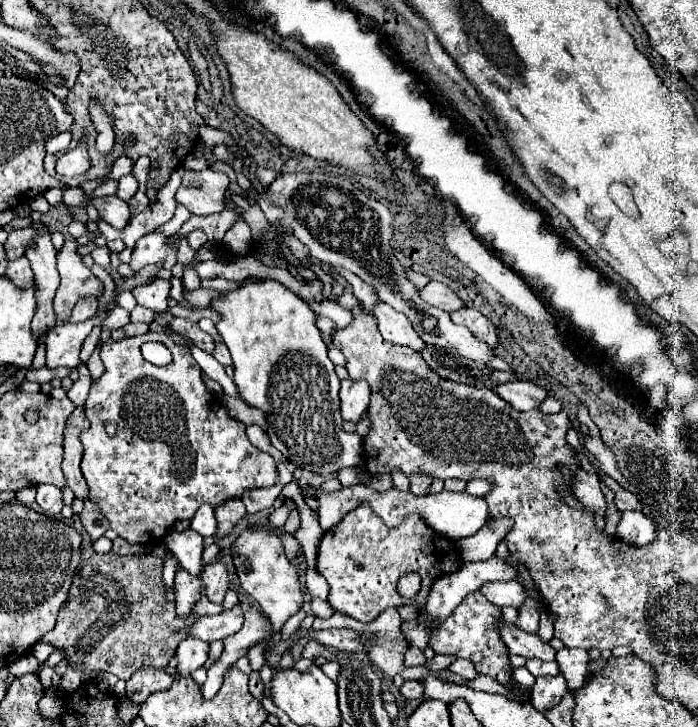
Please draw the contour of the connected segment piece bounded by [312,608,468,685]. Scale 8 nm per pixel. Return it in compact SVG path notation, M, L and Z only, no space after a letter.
M389 608L389 610L385 610L383 614L379 614L377 616L377 620L373 620L373 622L362 623L359 622L345 614L341 614L339 612L335 612L330 618L320 619L315 618L312 629L314 631L319 631L327 628L349 628L352 630L357 630L357 632L373 632L373 634L377 634L377 640L375 640L375 644L371 646L371 650L367 652L367 656L369 656L369 660L371 660L371 664L373 666L377 666L380 670L388 674L389 676L396 676L399 674L405 681L406 680L417 680L423 676L435 676L439 679L442 677L447 677L454 681L457 685L466 685L468 680L452 673L448 669L443 669L440 671L431 671L427 669L425 666L415 667L415 668L406 668L403 665L403 656L407 651L409 644L405 640L403 634L401 633L401 625L402 619L397 612L397 608Z

